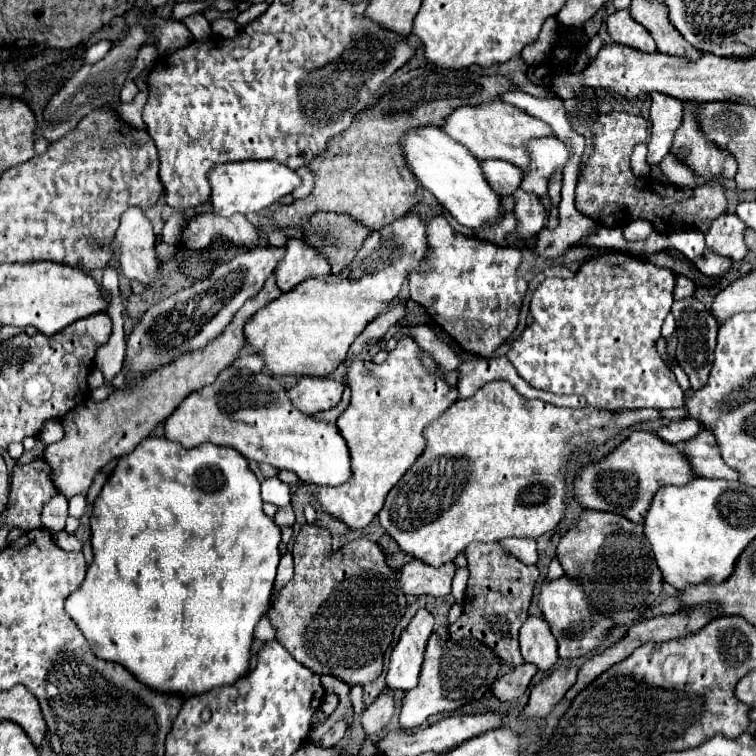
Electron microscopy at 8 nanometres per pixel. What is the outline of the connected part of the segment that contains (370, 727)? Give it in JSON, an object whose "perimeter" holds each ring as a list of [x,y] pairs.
{"perimeter":[[[384,688],[380,692],[380,696],[368,704],[368,708],[362,714],[362,728],[368,736],[378,736],[384,732],[390,716],[394,714],[394,700],[392,700],[392,692],[388,688]]]}

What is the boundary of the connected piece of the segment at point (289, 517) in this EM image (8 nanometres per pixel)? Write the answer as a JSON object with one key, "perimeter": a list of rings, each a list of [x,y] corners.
{"perimeter":[[[284,506],[284,508],[278,508],[276,516],[274,516],[276,524],[282,528],[282,526],[292,526],[294,524],[294,512],[292,512],[292,506]]]}

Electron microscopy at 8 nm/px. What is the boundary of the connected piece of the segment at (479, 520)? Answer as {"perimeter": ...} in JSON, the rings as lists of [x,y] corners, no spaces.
{"perimeter":[[[506,380],[488,382],[474,396],[456,400],[440,418],[426,426],[426,450],[400,478],[398,496],[396,490],[386,496],[384,508],[378,514],[380,524],[404,552],[414,554],[416,560],[432,566],[442,566],[444,562],[454,560],[470,542],[500,542],[510,536],[538,538],[560,524],[568,506],[566,472],[558,470],[564,470],[572,456],[592,452],[618,432],[638,422],[658,418],[658,408],[620,412],[590,404],[584,408],[558,408],[542,400],[520,396]]]}

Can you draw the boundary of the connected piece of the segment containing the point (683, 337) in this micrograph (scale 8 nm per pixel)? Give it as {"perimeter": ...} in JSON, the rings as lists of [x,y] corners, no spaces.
{"perimeter":[[[696,298],[674,300],[670,312],[676,318],[676,336],[678,336],[676,358],[678,358],[678,364],[686,372],[686,376],[690,378],[690,386],[694,390],[698,390],[698,388],[702,388],[706,384],[712,362],[714,362],[714,346],[716,346],[718,324],[716,324],[716,320],[712,320],[710,310],[706,310],[706,306]]]}

